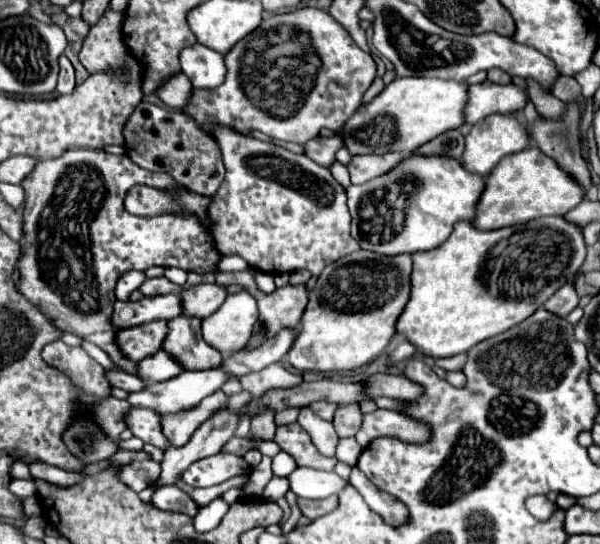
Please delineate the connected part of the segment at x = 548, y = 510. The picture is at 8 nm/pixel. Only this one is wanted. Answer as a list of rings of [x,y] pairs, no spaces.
[[[535,495],[526,500],[526,508],[534,518],[546,522],[556,512],[556,502],[548,500],[545,495]]]

